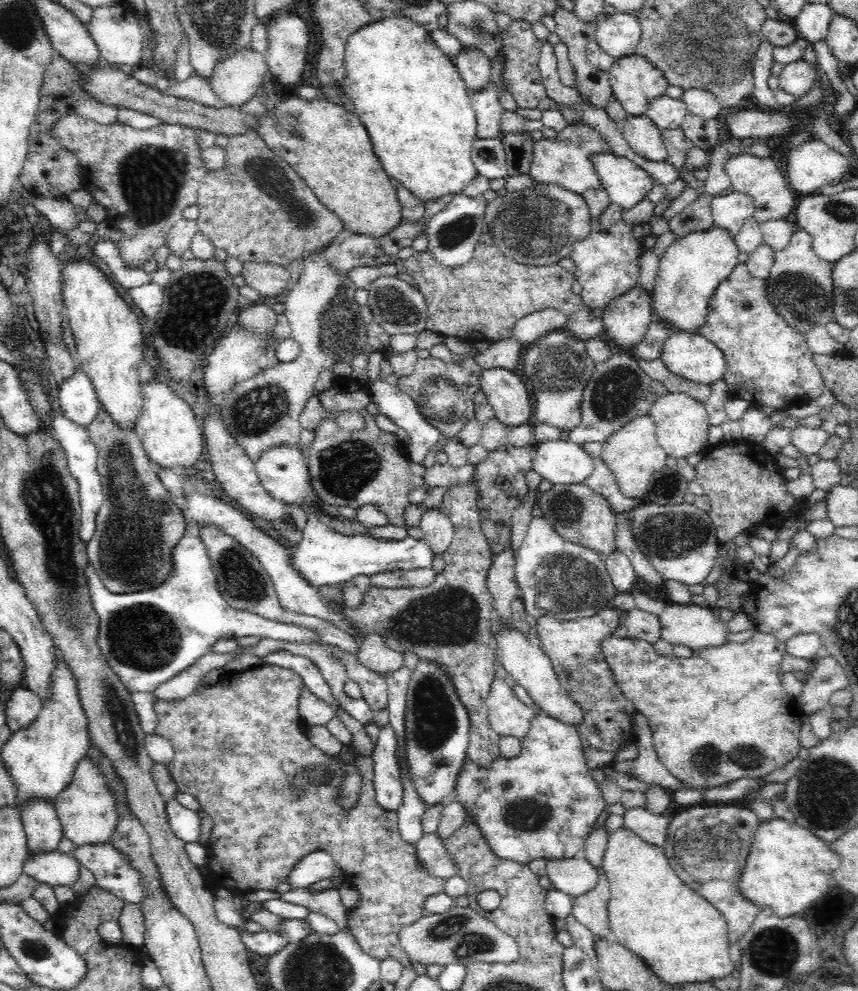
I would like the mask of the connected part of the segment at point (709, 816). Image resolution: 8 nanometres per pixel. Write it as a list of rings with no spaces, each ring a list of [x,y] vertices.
[[[694,804],[671,816],[666,844],[662,847],[667,862],[676,872],[680,881],[687,884],[694,892],[697,892],[721,912],[721,916],[726,919],[729,942],[732,944],[739,942],[740,938],[744,936],[744,932],[748,932],[748,928],[760,910],[754,903],[746,900],[738,888],[738,881],[745,870],[755,830],[760,824],[756,813],[750,808],[741,808],[736,805],[726,805],[720,808],[720,806],[714,805]]]

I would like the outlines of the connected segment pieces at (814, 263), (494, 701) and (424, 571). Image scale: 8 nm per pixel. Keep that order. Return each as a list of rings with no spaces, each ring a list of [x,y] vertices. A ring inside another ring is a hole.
[[[798,228],[788,246],[775,252],[775,262],[768,278],[765,278],[765,291],[772,308],[794,331],[805,334],[833,320],[832,267],[833,263],[825,262],[814,254],[812,237]]]
[[[499,675],[491,684],[487,700],[489,723],[492,730],[502,736],[514,736],[522,740],[531,728],[538,709],[524,705],[511,689],[511,681]]]
[[[414,568],[414,570],[386,570],[370,576],[370,582],[382,588],[426,587],[434,582],[437,572],[432,568]]]

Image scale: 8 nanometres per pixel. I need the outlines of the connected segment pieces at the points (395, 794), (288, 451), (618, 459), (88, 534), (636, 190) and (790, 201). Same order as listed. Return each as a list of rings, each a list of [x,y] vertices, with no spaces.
[[[390,723],[379,732],[371,757],[374,769],[376,802],[386,811],[396,811],[403,799],[399,768],[403,760],[397,760],[397,738]]]
[[[272,446],[268,450],[264,450],[260,454],[260,458],[256,460],[255,468],[265,491],[276,500],[282,501],[284,504],[300,504],[301,510],[312,511],[316,513],[318,518],[322,518],[323,521],[329,521],[330,519],[341,519],[340,516],[332,516],[329,513],[329,519],[323,518],[322,510],[325,510],[322,502],[314,500],[316,495],[312,488],[312,479],[308,471],[307,454],[303,455],[302,450],[297,446]]]
[[[639,415],[610,434],[610,438],[598,448],[598,454],[613,473],[622,494],[628,498],[646,496],[647,485],[654,472],[666,467],[668,454],[659,445],[655,422],[649,415]]]
[[[56,404],[57,410],[55,419],[52,420],[52,427],[56,431],[56,437],[64,447],[64,454],[68,457],[67,463],[72,473],[72,477],[76,478],[79,485],[79,497],[81,502],[81,519],[79,526],[79,535],[82,542],[87,543],[92,540],[96,528],[96,515],[98,509],[103,502],[102,486],[99,473],[97,472],[97,450],[92,442],[86,428],[82,428],[79,424],[74,424],[70,419],[64,417],[64,413],[60,411],[60,406]]]
[[[596,153],[589,158],[592,161],[602,190],[609,194],[612,203],[623,210],[630,210],[654,186],[650,175],[636,166],[631,160],[612,153]]]
[[[752,151],[741,152],[732,156],[724,164],[724,172],[731,180],[732,190],[747,194],[754,199],[755,211],[753,217],[759,222],[780,220],[793,217],[793,210],[798,205],[799,197],[793,194],[784,176],[770,157],[757,157]]]

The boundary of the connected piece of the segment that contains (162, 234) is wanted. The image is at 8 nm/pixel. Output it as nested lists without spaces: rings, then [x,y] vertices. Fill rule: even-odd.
[[[68,115],[58,119],[49,133],[79,160],[81,186],[92,195],[93,202],[105,208],[108,222],[124,232],[115,248],[127,268],[142,268],[165,244],[172,226],[183,218],[183,210],[197,204],[199,186],[208,174],[201,159],[197,130],[184,125],[161,122],[140,130],[120,121],[101,125]],[[90,176],[98,180],[100,190],[90,190]]]

